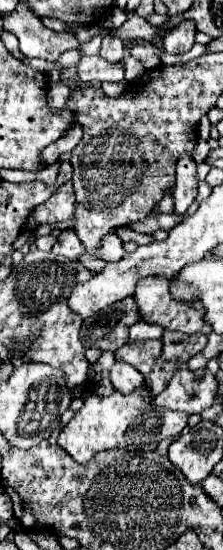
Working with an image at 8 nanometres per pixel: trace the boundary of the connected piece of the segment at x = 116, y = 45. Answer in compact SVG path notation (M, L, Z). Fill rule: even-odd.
M105 36L99 54L101 54L101 58L105 58L107 62L121 62L123 56L125 56L123 42L121 42L117 36Z

